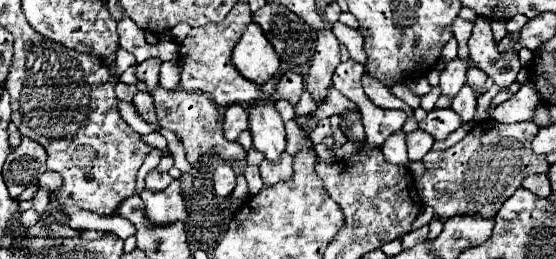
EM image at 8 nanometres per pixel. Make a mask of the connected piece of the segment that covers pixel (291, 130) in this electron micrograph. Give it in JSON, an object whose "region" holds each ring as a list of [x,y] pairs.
{"region":[[[294,118],[288,120],[284,126],[286,126],[286,152],[290,156],[294,156],[302,148],[302,144],[310,144],[310,140],[306,140],[302,136],[302,132],[300,132],[300,128],[298,128],[298,124],[296,124]]]}

